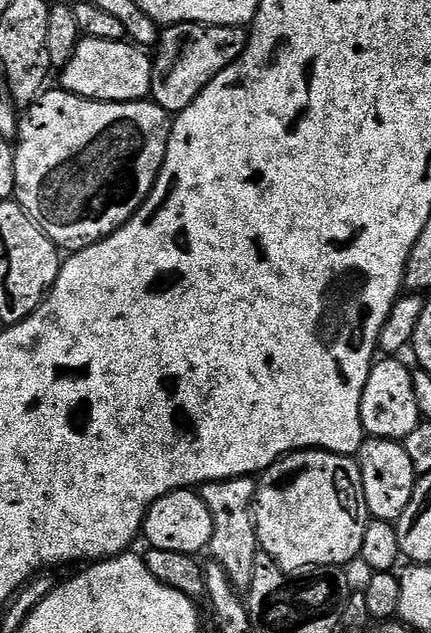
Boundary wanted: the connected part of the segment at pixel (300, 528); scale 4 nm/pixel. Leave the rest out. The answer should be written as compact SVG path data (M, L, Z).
M309 449L285 455L274 467L259 476L254 504L256 536L263 554L275 559L284 571L293 573L318 567L348 565L359 556L362 537L370 522L364 486L360 476L360 464L347 455L335 455L329 451Z

